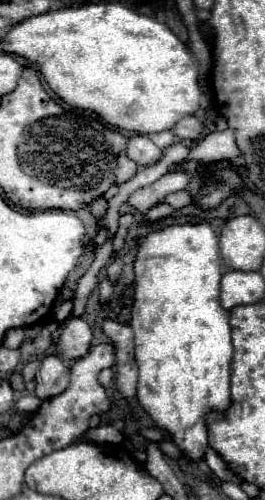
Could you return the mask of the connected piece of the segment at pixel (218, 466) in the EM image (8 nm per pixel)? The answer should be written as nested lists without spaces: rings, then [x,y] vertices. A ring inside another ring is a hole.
[[[209,447],[207,451],[205,451],[205,463],[209,465],[209,469],[219,477],[219,479],[223,479],[223,481],[233,481],[233,483],[239,483],[239,477],[235,477],[227,467],[225,467],[225,463],[223,463],[223,459]]]

